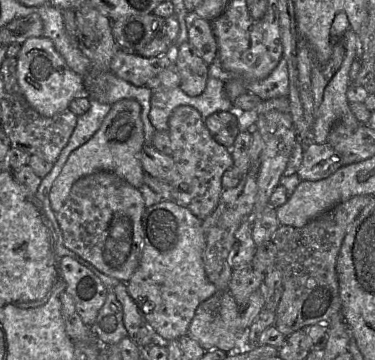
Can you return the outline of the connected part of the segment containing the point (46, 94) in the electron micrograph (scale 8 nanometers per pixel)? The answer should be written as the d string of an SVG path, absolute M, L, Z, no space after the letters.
M40 36L25 40L16 61L20 89L30 106L42 116L52 117L63 112L74 99L85 96L82 77L67 66L49 38Z

